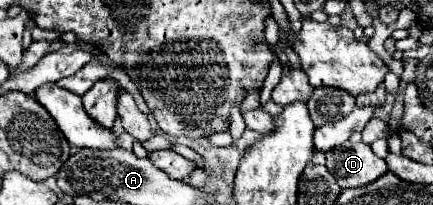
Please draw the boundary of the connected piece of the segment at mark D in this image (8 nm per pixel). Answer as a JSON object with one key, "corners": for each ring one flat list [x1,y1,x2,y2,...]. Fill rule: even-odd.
{"corners":[[350,140,334,153,326,153,326,169,334,175,340,189,364,187,388,171,386,161,374,155,370,145]]}

